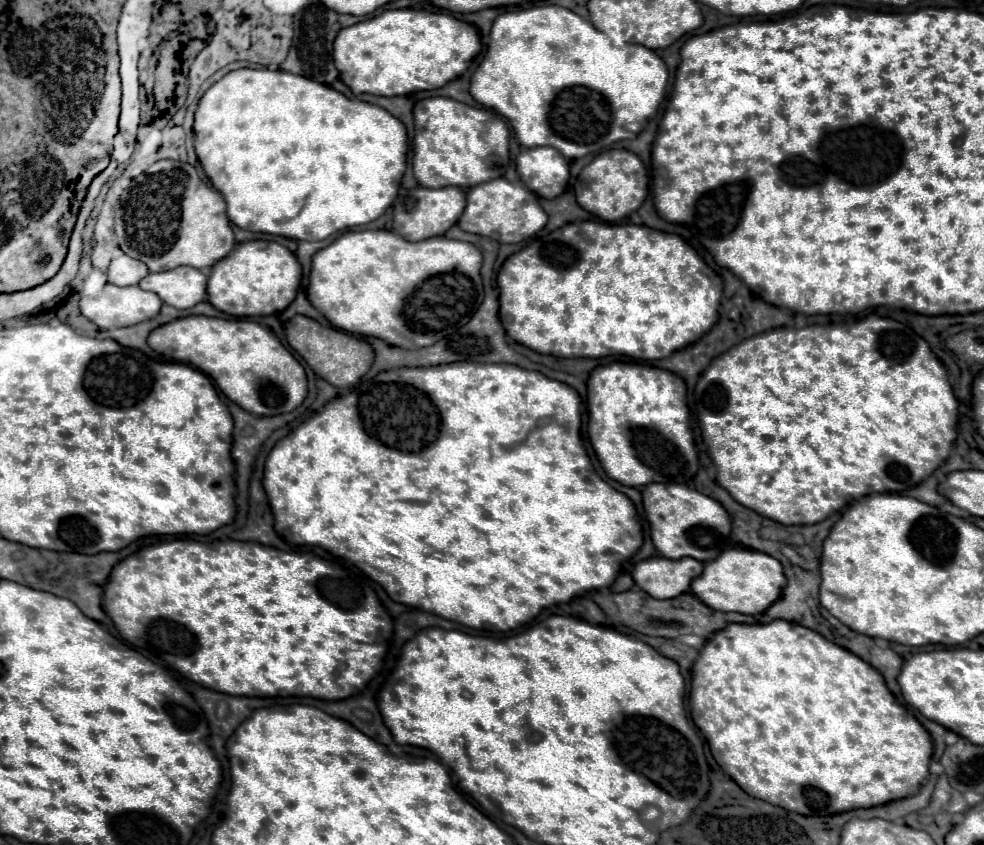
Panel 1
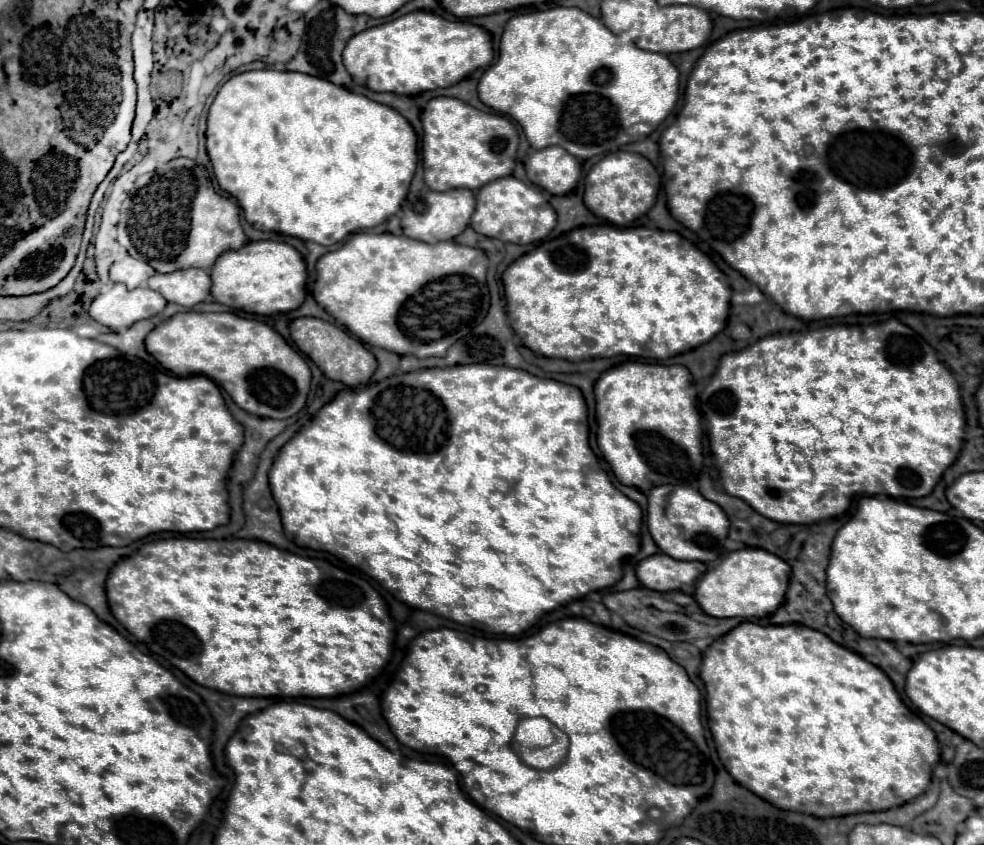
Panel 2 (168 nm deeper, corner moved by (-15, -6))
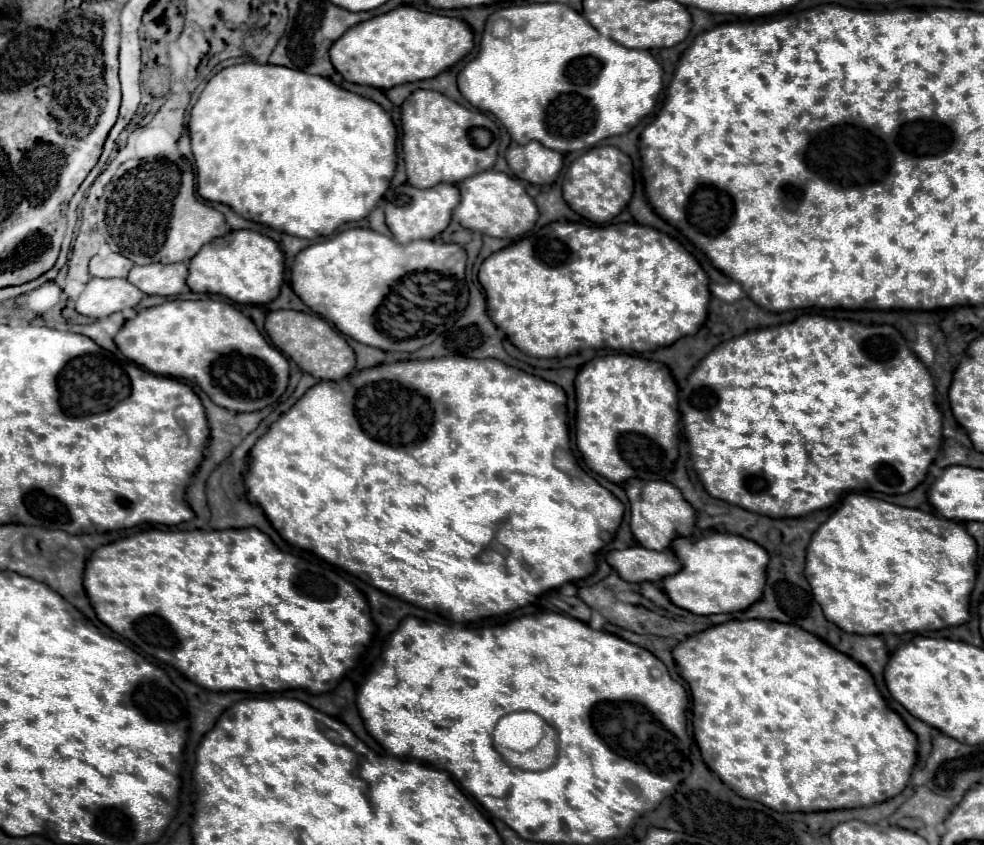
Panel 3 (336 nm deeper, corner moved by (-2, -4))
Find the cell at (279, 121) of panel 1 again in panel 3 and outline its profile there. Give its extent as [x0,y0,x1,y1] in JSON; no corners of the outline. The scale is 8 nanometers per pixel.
[188,62,396,238]

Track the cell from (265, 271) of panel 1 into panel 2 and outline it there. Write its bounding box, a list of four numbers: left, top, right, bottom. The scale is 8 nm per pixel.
[211,240,307,316]

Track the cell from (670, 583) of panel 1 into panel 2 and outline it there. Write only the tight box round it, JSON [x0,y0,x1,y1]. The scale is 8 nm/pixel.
[637,554,707,592]

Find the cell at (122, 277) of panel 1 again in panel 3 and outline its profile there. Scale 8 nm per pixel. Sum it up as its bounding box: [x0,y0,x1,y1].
[90,254,134,278]

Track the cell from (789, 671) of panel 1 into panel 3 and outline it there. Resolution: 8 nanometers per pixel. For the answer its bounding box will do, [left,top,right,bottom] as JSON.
[672,620,916,812]

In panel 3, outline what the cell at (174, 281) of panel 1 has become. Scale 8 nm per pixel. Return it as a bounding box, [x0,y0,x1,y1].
[128,264,186,296]

